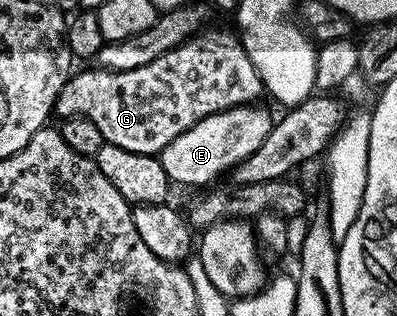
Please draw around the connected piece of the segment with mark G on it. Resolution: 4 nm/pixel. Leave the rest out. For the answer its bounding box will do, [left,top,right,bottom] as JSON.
[54,27,265,156]

